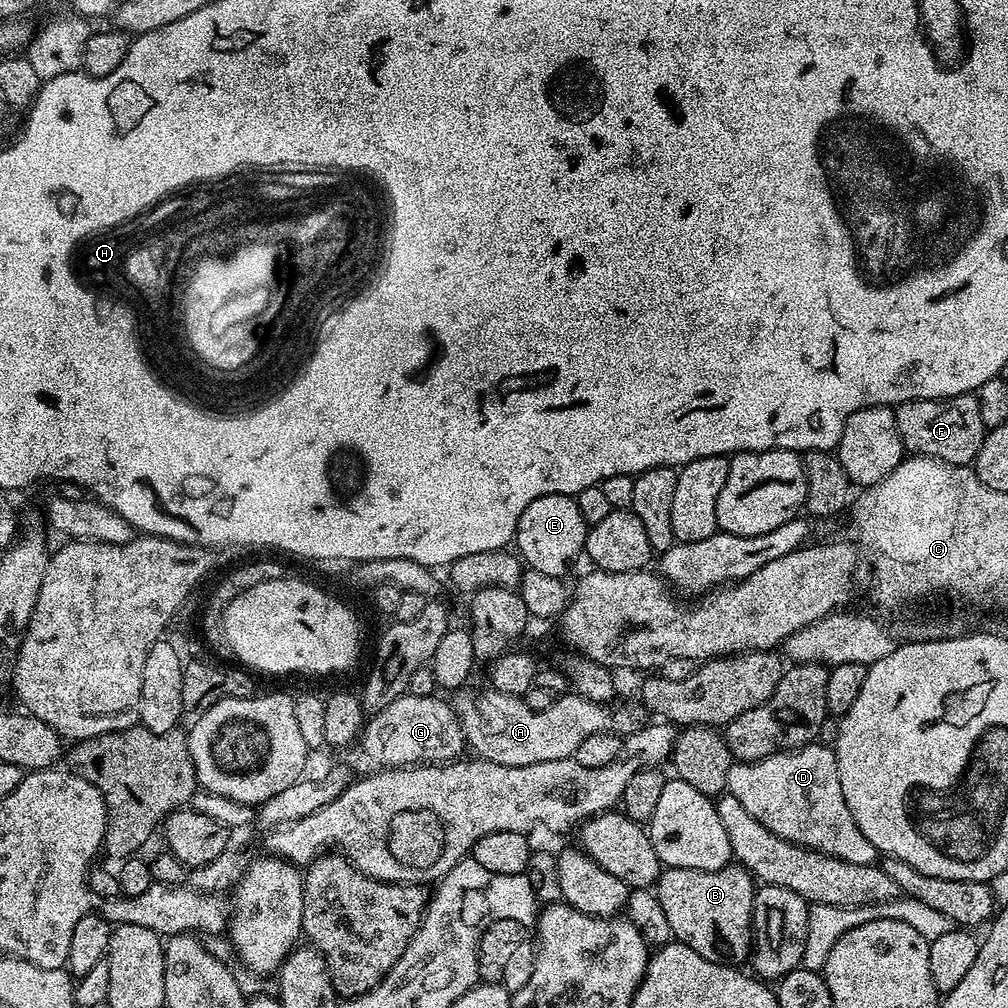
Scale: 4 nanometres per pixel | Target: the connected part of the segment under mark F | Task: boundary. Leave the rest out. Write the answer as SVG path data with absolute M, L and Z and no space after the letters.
M975 395L945 400L911 400L895 405L900 437L909 453L948 464L971 465L984 441L985 427Z

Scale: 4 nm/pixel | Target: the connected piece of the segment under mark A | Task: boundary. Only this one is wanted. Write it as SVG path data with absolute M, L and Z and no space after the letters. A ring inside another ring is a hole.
M464 690L460 696L454 700L456 716L460 720L460 725L464 731L464 742L469 749L472 748L477 757L482 760L489 760L502 766L530 766L534 762L554 762L555 760L567 760L575 757L578 746L590 734L599 732L615 732L617 736L623 738L629 736L631 732L637 732L639 728L649 723L650 713L643 704L633 702L633 704L620 704L617 708L605 706L594 702L585 696L575 694L560 694L547 710L530 710L526 706L524 699L510 694L502 694L495 690L488 692L468 692Z

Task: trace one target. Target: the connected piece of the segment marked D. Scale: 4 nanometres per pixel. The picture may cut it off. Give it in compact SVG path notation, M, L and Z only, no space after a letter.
M813 742L786 752L775 752L761 760L733 763L727 792L734 794L734 798L738 798L738 802L742 802L742 806L762 822L762 826L782 838L806 848L815 848L817 852L841 856L846 862L877 863L876 847L866 834L862 834L862 830L858 830L858 822L854 822L854 814L850 814L850 806L846 806L846 798L842 798L842 778L838 778L836 753L827 744Z

